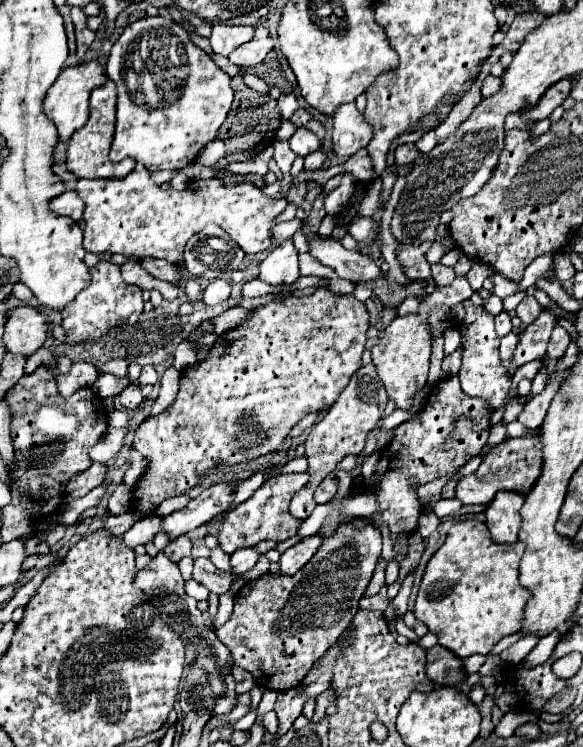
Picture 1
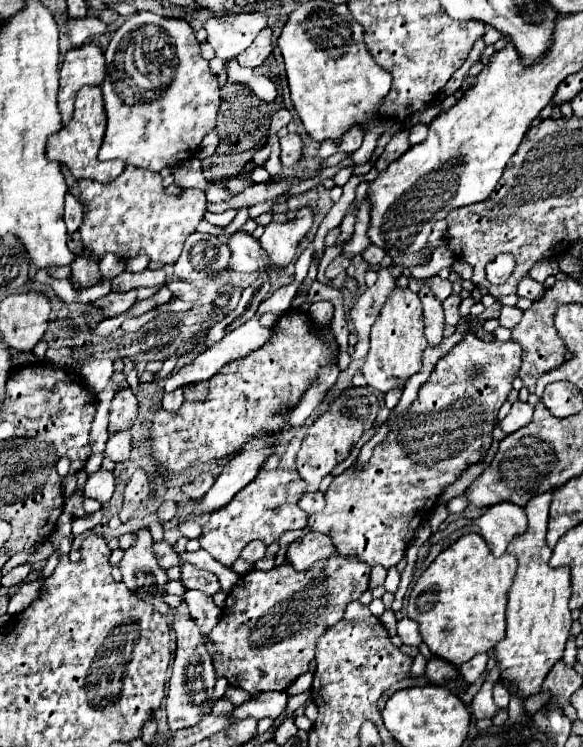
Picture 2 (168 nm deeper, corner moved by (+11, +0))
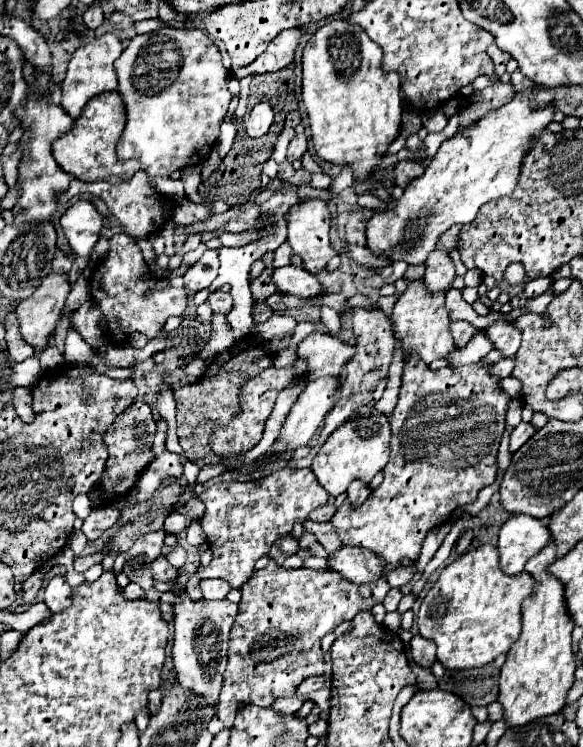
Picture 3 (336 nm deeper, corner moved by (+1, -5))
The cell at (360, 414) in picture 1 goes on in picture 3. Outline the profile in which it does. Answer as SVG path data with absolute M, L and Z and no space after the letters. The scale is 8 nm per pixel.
M361 406L345 424L329 434L329 438L313 458L311 470L331 496L339 496L355 478L371 482L371 478L385 468L389 458L389 436L391 430L387 416L373 406Z

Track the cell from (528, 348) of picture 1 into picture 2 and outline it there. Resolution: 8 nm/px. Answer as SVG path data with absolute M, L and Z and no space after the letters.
M469 333L445 359L437 363L431 377L419 387L417 399L411 403L407 413L391 413L391 431L373 449L371 461L361 471L349 467L345 473L331 481L325 493L327 505L321 513L313 513L309 517L309 529L329 535L337 551L345 557L359 557L359 561L365 561L371 567L395 567L405 557L405 549L409 547L415 529L429 519L429 513L443 489L455 483L467 467L479 463L485 457L493 441L491 431L497 413L505 403L507 393L511 391L511 381L517 377L519 367L519 343L501 343L497 339L485 343L477 335Z

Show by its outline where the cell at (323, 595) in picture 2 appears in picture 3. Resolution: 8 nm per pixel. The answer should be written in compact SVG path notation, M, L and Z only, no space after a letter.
M269 562L263 570L257 570L241 588L241 602L239 614L229 634L229 656L227 656L227 670L223 680L223 690L217 704L217 716L221 722L231 728L235 720L235 706L239 702L255 704L255 706L271 706L279 696L293 696L299 682L309 676L323 676L325 660L321 652L321 638L333 632L339 624L349 622L355 614L363 610L371 610L375 604L383 602L385 594L389 592L389 584L385 578L379 578L373 584L357 586L347 578L341 578L333 570L311 570L311 568L293 568L285 570L275 562Z

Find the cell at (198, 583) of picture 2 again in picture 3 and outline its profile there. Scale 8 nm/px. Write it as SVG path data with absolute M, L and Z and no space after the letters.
M207 578L207 580L199 582L199 588L201 588L205 600L223 600L227 596L227 592L229 592L231 586L227 582L223 582L223 580L211 580L211 578Z

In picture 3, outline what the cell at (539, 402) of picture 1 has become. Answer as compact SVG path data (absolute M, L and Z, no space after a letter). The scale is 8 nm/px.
M521 422L519 426L515 426L513 432L511 432L511 444L509 444L509 450L511 450L511 452L519 450L533 434L535 434L535 426L533 426L531 422Z

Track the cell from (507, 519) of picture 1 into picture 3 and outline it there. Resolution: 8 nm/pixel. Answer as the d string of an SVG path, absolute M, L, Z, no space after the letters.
M511 516L499 530L499 556L501 570L505 574L523 572L525 562L537 554L547 542L551 534L543 520L531 516Z

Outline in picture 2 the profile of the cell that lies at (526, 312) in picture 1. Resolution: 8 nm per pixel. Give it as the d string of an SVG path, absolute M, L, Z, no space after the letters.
M503 307L501 309L501 315L499 315L499 325L501 327L507 327L507 329L513 329L523 317L523 311L517 309L517 307Z

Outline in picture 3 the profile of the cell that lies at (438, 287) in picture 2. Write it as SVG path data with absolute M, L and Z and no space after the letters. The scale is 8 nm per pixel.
M451 288L445 296L445 306L449 310L449 318L451 320L465 320L469 324L473 324L475 328L487 328L489 324L497 322L497 320L507 320L509 314L503 314L503 312L491 312L489 316L479 316L471 304L467 304L461 296L461 290L457 288Z

